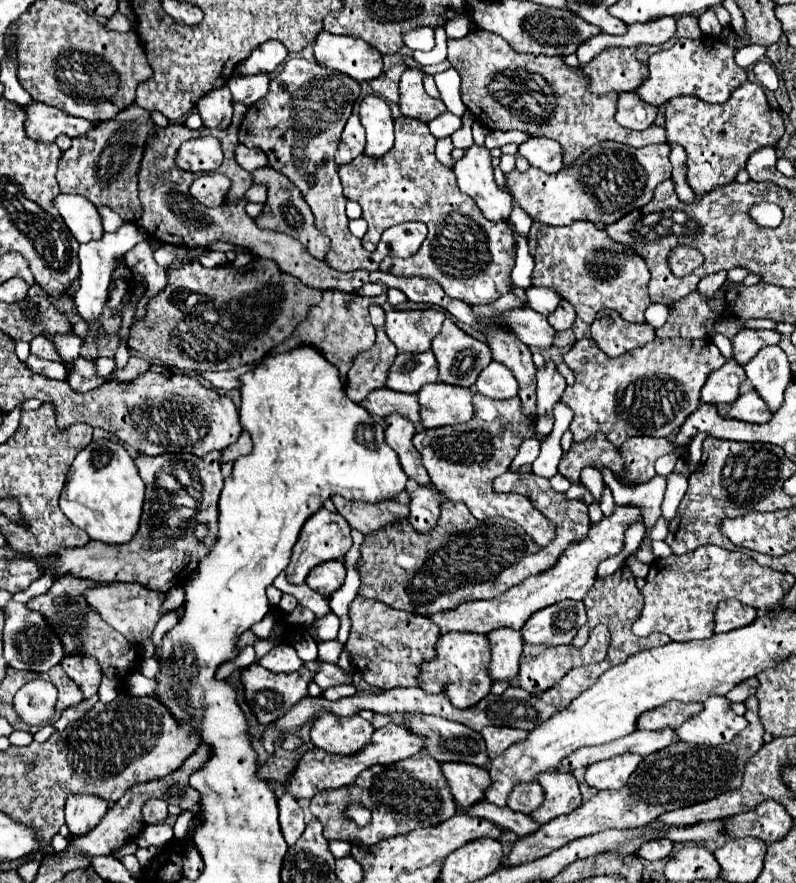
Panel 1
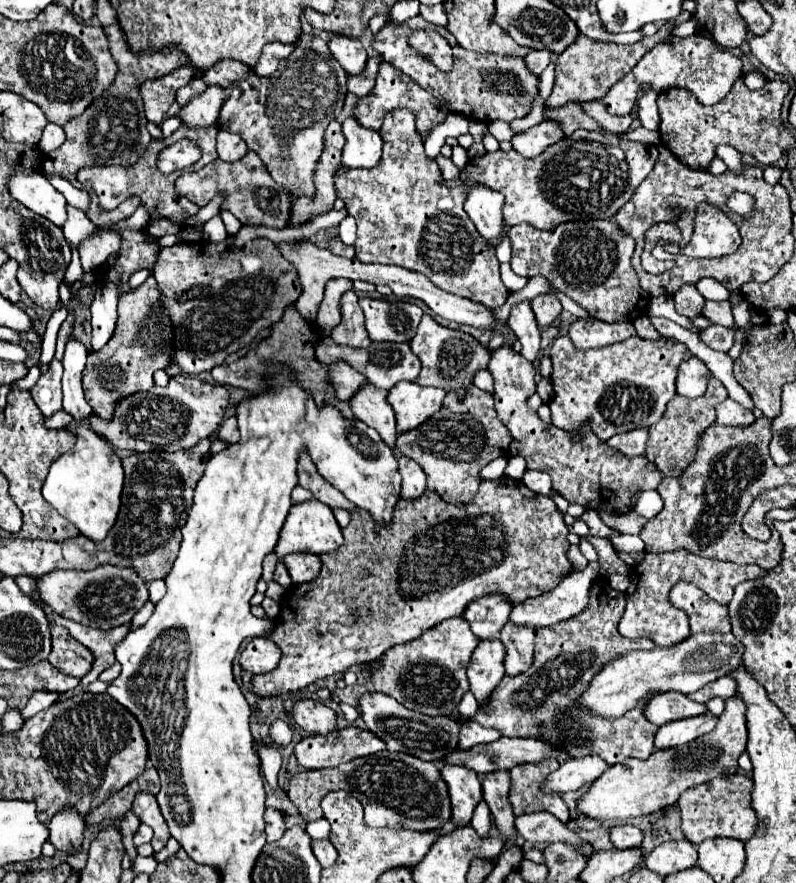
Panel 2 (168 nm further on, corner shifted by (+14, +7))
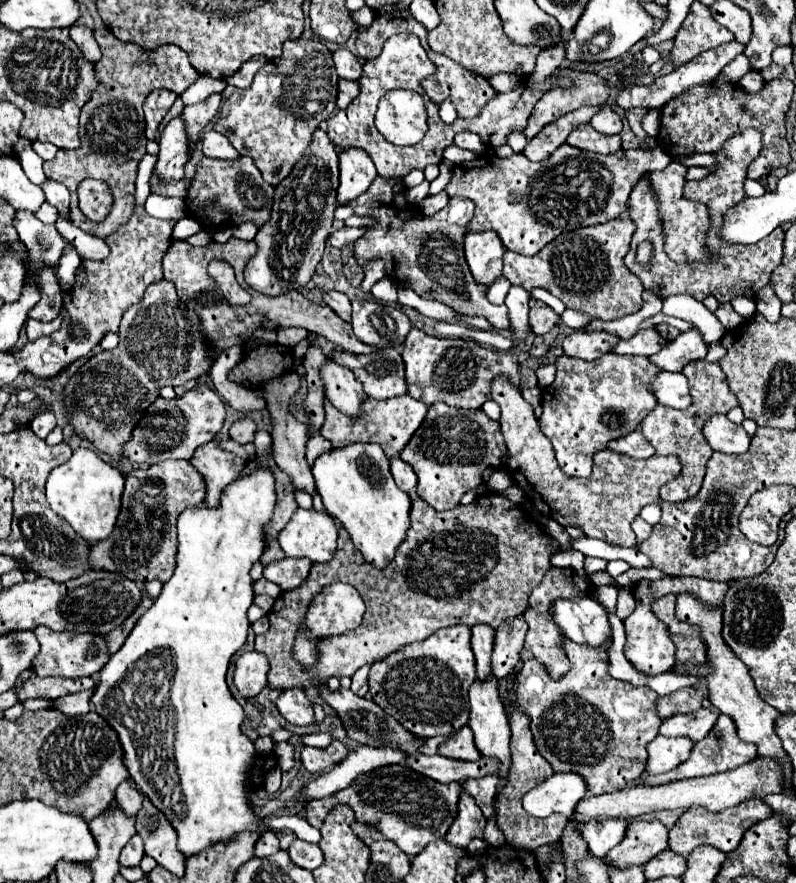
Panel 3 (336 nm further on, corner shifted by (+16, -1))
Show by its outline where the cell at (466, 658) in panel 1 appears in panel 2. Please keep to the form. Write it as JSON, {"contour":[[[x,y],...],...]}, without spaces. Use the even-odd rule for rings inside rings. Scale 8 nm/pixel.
{"contour":[[[462,616],[448,618],[426,630],[420,638],[386,650],[378,658],[378,666],[370,672],[370,678],[378,692],[396,698],[408,710],[426,716],[450,716],[468,692],[466,668],[476,646],[478,638],[472,634],[470,624]]]}

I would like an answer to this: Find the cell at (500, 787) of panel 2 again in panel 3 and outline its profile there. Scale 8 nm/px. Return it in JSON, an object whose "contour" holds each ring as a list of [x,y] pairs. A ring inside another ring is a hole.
{"contour":[[[484,776],[484,778],[478,778],[478,780],[468,780],[464,782],[464,792],[468,792],[476,804],[482,808],[484,816],[486,818],[492,818],[494,816],[494,796],[496,796],[496,790],[498,790],[498,784],[500,784],[500,778],[496,776]]]}

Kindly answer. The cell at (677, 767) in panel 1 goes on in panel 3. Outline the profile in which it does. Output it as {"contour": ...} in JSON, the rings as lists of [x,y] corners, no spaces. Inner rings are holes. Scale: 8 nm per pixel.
{"contour":[[[720,714],[716,726],[710,730],[710,734],[696,742],[692,748],[692,754],[686,762],[682,762],[680,766],[676,766],[676,770],[664,772],[664,774],[644,774],[644,778],[638,778],[636,782],[642,782],[646,786],[656,786],[656,784],[668,784],[668,782],[676,782],[676,780],[684,780],[684,778],[698,778],[698,776],[710,776],[710,774],[718,774],[718,772],[728,772],[734,770],[750,760],[756,758],[756,746],[742,742],[736,734],[736,724],[732,722],[732,718],[728,718],[726,714]]]}

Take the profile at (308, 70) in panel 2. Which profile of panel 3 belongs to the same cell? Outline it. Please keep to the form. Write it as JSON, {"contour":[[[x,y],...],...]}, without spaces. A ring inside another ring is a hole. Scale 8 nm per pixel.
{"contour":[[[316,38],[286,40],[282,56],[268,60],[266,66],[256,74],[248,90],[236,90],[230,98],[224,100],[224,104],[220,106],[220,114],[214,122],[214,130],[226,136],[242,156],[250,156],[268,184],[278,186],[278,182],[284,180],[292,172],[292,166],[304,156],[304,150],[308,150],[314,130],[338,112],[336,96],[338,74],[328,46]]]}

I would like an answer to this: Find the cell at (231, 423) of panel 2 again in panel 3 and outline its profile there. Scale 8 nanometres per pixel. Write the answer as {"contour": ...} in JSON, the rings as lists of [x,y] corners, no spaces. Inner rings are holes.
{"contour":[[[242,418],[242,420],[236,420],[232,426],[230,426],[230,438],[238,444],[248,444],[254,440],[254,432],[256,432],[256,424],[250,420],[250,418]]]}

